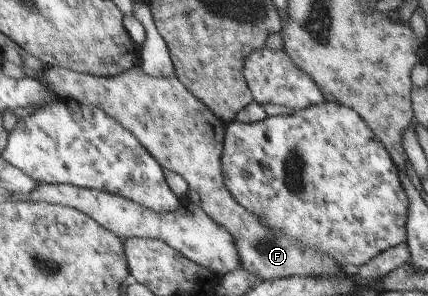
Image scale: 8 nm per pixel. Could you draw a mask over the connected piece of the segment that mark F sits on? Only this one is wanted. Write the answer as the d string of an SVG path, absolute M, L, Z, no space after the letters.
M49 66L45 71L38 74L41 84L49 85L55 96L60 100L73 99L81 105L91 105L91 107L99 107L101 111L109 113L109 117L115 117L117 121L129 129L133 133L133 137L137 137L137 141L141 141L149 149L156 161L160 163L163 169L179 173L185 181L187 181L188 189L197 191L200 198L200 207L205 211L207 217L213 218L227 229L229 235L233 237L235 249L239 253L241 260L241 269L245 269L251 274L263 280L279 280L289 277L341 277L348 275L353 268L348 269L343 263L335 261L331 255L323 253L321 249L307 247L301 241L297 241L295 237L285 235L283 231L273 231L269 227L265 227L261 223L261 219L257 219L251 211L247 211L243 205L235 198L235 195L225 187L225 171L224 164L224 145L225 145L225 129L227 125L217 117L217 113L213 113L205 103L201 103L200 99L195 97L188 87L184 85L179 77L154 77L144 73L139 67L133 67L129 71L123 71L114 77L98 77L95 75L86 75L77 73L60 66Z

